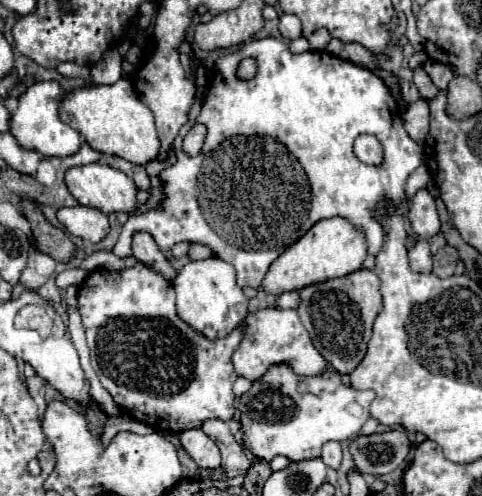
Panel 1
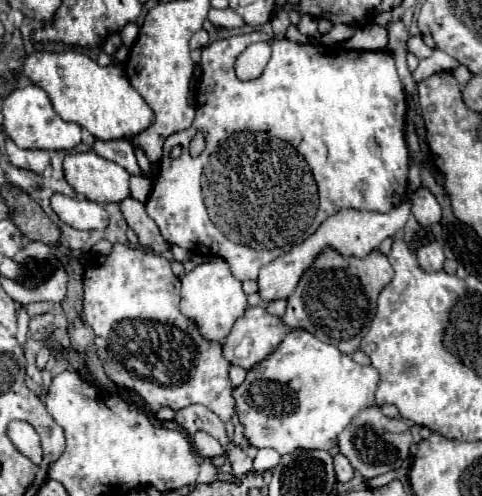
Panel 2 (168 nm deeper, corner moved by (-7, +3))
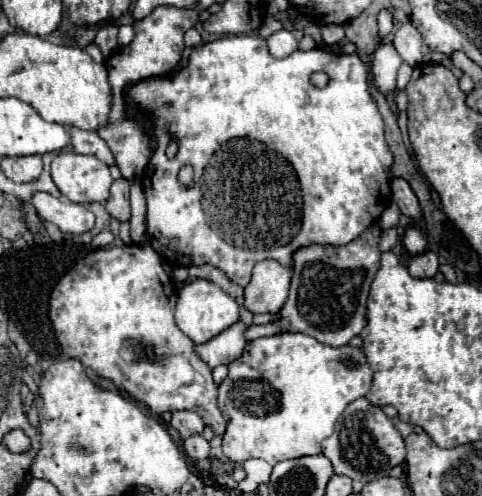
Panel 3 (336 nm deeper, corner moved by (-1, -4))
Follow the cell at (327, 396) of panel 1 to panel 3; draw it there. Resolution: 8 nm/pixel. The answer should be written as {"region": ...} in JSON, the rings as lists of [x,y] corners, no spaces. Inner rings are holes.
{"region":[[[281,333],[281,335],[273,335],[273,337],[261,337],[261,339],[247,341],[241,359],[235,359],[233,363],[229,363],[229,373],[227,373],[227,377],[219,385],[219,397],[217,397],[219,409],[227,417],[227,431],[223,435],[223,445],[221,445],[223,453],[231,461],[237,461],[237,463],[243,463],[243,461],[247,461],[251,457],[259,457],[259,459],[265,459],[271,465],[275,465],[275,463],[279,463],[283,459],[295,459],[295,457],[303,457],[303,455],[319,455],[321,453],[321,441],[333,433],[333,425],[335,425],[337,417],[343,413],[343,409],[351,401],[355,401],[359,397],[365,397],[365,393],[371,387],[371,381],[373,381],[373,371],[367,365],[367,359],[365,359],[363,351],[361,349],[353,349],[349,345],[345,345],[345,347],[329,347],[329,345],[319,343],[317,339],[313,339],[313,337],[305,335],[305,333]],[[347,357],[355,359],[359,365],[355,369],[347,369],[343,365],[343,359],[347,359]],[[361,375],[365,375],[365,385],[357,385],[357,379],[361,379]]]}

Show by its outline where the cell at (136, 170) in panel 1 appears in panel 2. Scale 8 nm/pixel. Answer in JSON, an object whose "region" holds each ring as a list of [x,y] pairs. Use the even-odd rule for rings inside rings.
{"region":[[[95,140],[93,150],[97,154],[101,154],[103,158],[111,160],[111,162],[117,162],[119,166],[123,166],[133,176],[141,176],[143,174],[139,164],[137,164],[137,158],[133,154],[133,146],[127,140],[109,140],[109,142]]]}

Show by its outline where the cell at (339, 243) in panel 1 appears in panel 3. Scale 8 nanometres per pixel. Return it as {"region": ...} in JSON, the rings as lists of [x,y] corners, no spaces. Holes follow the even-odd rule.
{"region":[[[273,259],[253,267],[253,277],[245,287],[245,309],[251,313],[279,313],[285,305],[291,281],[291,269]]]}

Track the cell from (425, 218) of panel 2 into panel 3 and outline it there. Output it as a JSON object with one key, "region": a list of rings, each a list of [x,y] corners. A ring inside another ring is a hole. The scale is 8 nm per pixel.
{"region":[[[399,177],[391,179],[391,195],[393,195],[393,201],[401,207],[403,215],[409,215],[413,219],[421,217],[421,205],[405,179],[399,179]]]}

